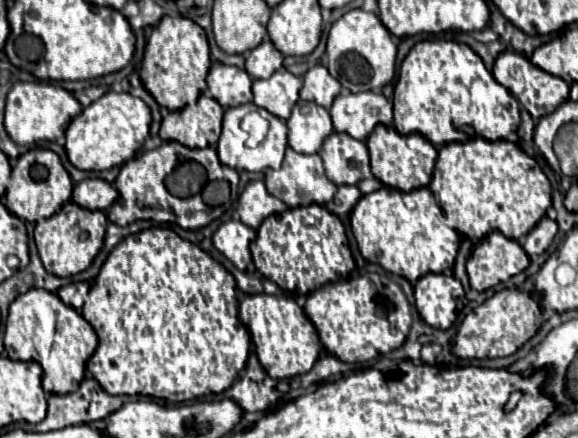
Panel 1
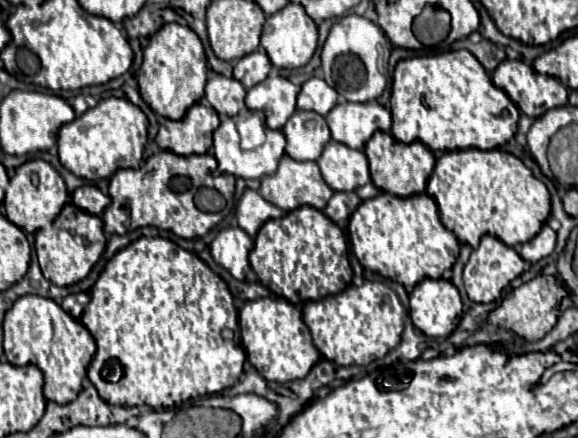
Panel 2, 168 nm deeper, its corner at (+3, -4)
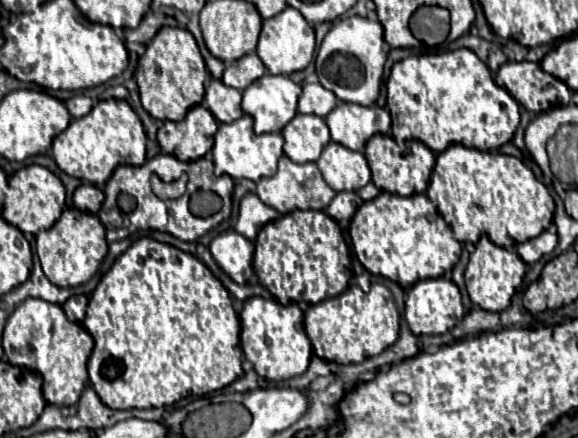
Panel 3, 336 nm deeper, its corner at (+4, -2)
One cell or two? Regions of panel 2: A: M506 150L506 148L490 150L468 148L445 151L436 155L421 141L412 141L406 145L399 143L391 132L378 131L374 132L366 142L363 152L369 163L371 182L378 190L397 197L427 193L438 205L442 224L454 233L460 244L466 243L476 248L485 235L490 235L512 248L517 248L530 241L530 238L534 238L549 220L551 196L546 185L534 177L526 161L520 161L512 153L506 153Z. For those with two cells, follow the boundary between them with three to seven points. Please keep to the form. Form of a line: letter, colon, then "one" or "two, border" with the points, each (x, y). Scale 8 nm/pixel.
A: two, border (436, 155), (434, 166), (426, 181), (425, 191)

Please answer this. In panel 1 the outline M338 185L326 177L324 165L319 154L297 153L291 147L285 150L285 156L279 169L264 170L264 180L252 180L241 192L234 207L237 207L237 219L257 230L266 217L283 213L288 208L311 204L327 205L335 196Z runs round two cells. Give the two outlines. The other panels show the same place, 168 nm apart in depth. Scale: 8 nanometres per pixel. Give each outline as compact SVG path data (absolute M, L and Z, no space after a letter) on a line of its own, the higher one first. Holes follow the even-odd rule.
M291 147L285 150L285 156L279 169L264 170L264 182L269 193L284 201L288 208L311 204L327 205L335 196L338 188L338 185L334 185L327 179L319 154L297 153Z
M264 180L249 182L241 192L234 209L238 205L237 219L253 230L257 230L266 217L283 213L288 209L288 205L284 201L269 193Z

